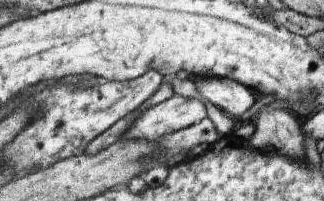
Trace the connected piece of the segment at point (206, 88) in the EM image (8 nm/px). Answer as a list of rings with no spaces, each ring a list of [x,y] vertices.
[[[205,76],[205,78],[197,78],[195,86],[207,102],[217,106],[235,120],[241,114],[245,114],[255,102],[256,93],[229,78]]]

